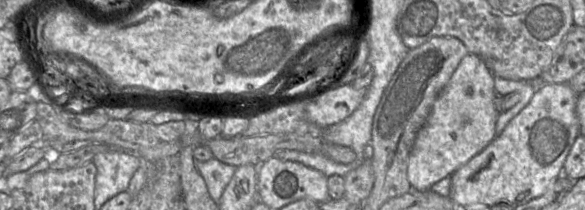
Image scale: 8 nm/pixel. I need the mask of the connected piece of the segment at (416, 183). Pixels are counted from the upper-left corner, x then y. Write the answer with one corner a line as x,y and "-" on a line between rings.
468,53
460,61
450,80
443,88
412,146
407,167
411,190
424,192
433,184
451,176
475,155
480,153
495,138
495,127
500,114
493,105
494,75
479,56

